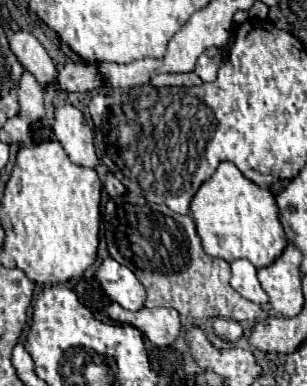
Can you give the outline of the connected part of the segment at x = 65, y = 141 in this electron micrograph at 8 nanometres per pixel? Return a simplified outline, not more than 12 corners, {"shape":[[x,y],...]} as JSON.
{"shape":[[75,105],[55,107],[53,133],[73,163],[97,165]]}

